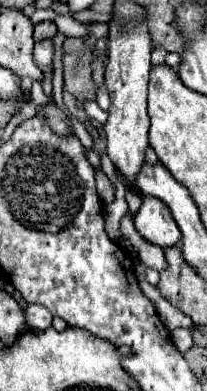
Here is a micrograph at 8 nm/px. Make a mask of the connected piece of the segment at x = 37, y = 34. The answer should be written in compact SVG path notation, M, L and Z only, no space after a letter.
M42 21L42 23L38 23L38 25L34 27L34 39L36 39L36 41L52 39L56 33L58 33L58 29L56 29L56 25L54 25L52 21Z

